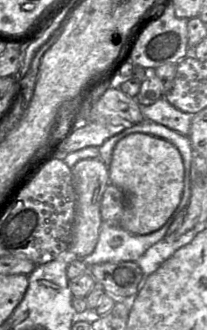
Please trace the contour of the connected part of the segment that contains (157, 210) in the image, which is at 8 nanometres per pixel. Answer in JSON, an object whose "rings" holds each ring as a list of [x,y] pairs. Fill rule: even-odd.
{"rings":[[[133,133],[125,136],[124,138],[122,138],[117,142],[117,144],[113,149],[112,160],[110,165],[108,166],[108,174],[109,174],[110,183],[117,186],[124,193],[124,196],[125,196],[125,207],[123,210],[122,217],[120,219],[119,226],[123,230],[126,230],[132,234],[146,235],[159,230],[167,222],[167,220],[169,219],[171,214],[174,212],[174,210],[176,209],[176,207],[178,206],[181,200],[181,196],[184,188],[184,182],[183,182],[184,166],[183,166],[182,157],[178,149],[171,142],[165,139],[152,136],[150,134],[145,134],[145,133]]]}

